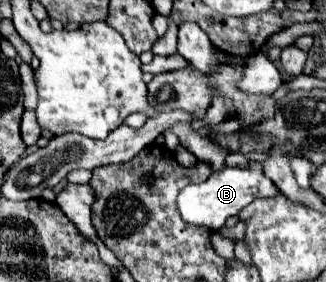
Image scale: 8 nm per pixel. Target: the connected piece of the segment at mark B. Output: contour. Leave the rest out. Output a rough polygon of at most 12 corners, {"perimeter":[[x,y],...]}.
{"perimeter":[[261,162],[215,170],[179,194],[181,218],[219,230],[279,196]]}

